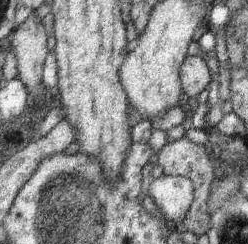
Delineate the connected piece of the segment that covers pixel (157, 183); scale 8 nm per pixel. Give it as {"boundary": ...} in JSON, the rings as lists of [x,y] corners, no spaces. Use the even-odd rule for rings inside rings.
{"boundary":[[[180,176],[153,179],[148,194],[172,227],[182,228],[182,221],[194,201],[193,182]]]}

